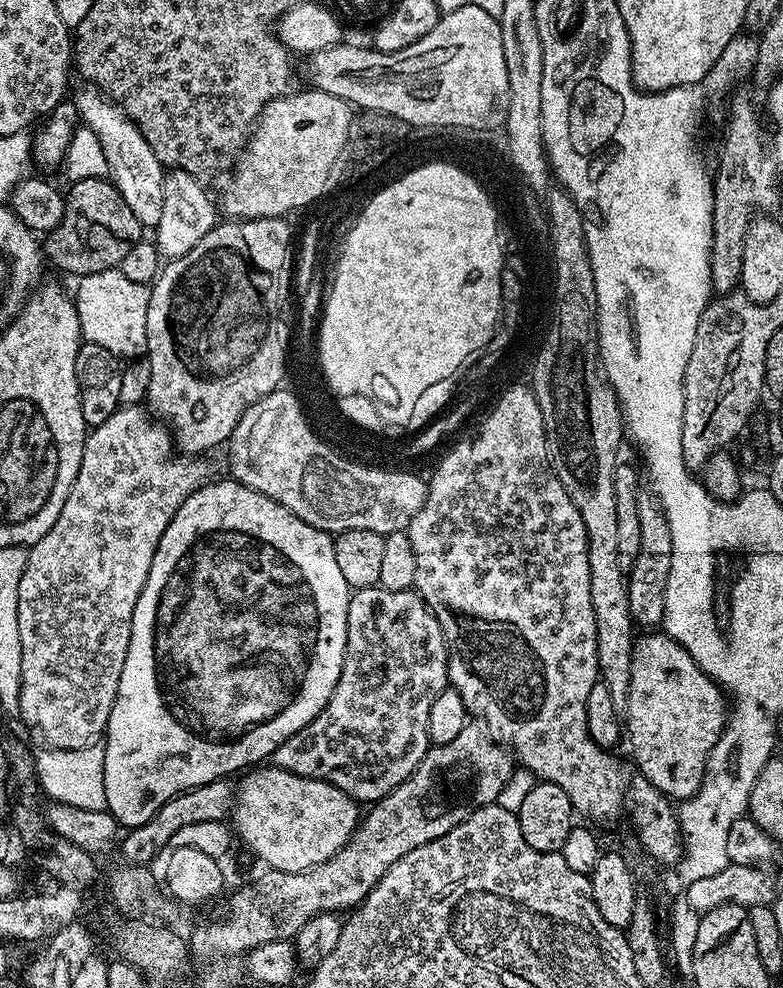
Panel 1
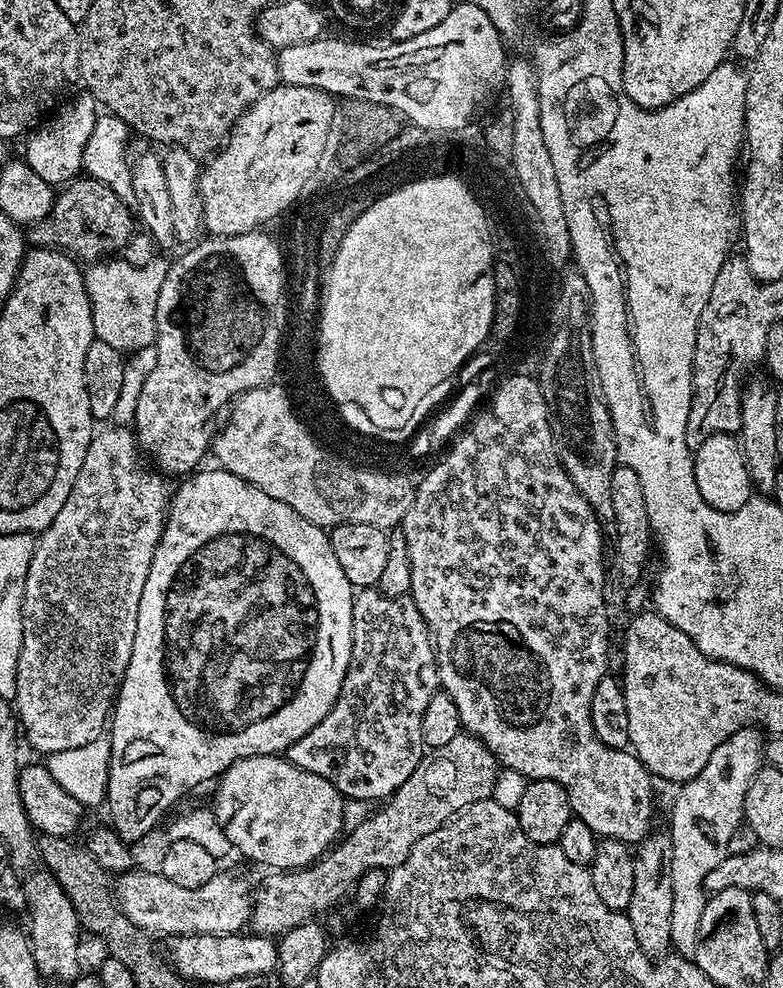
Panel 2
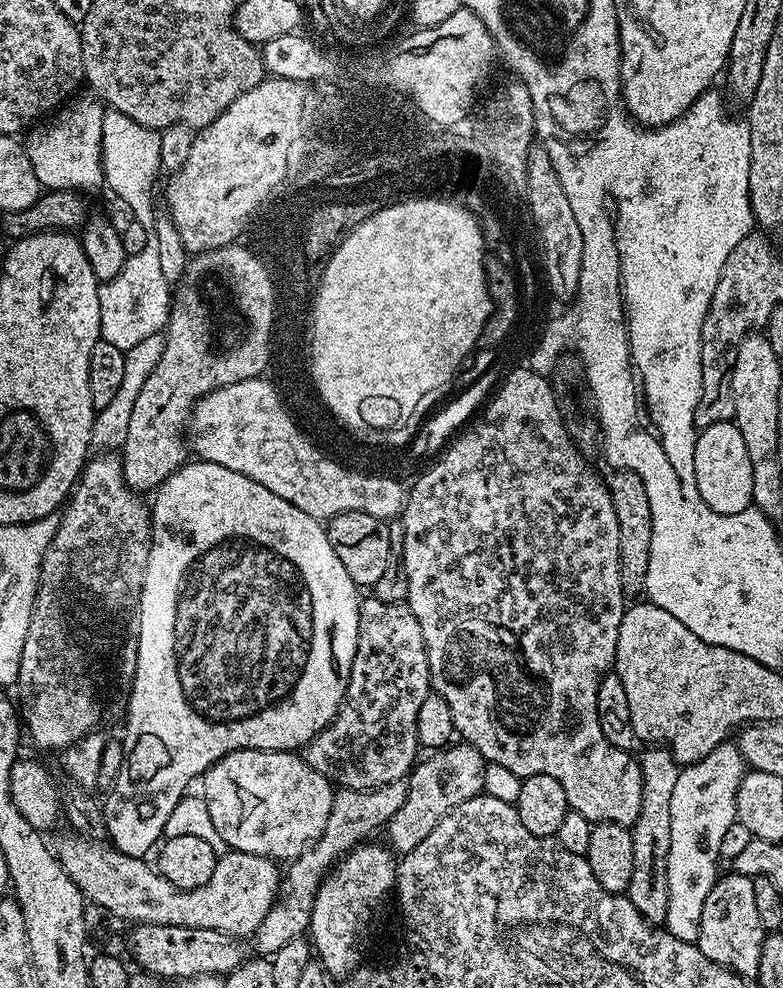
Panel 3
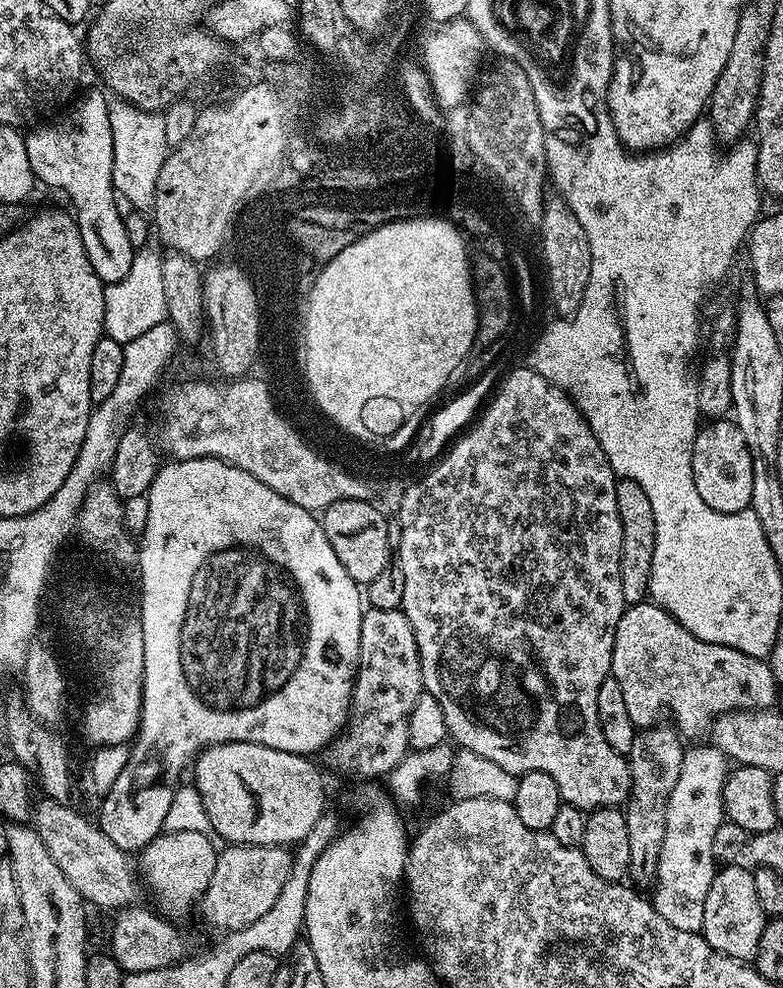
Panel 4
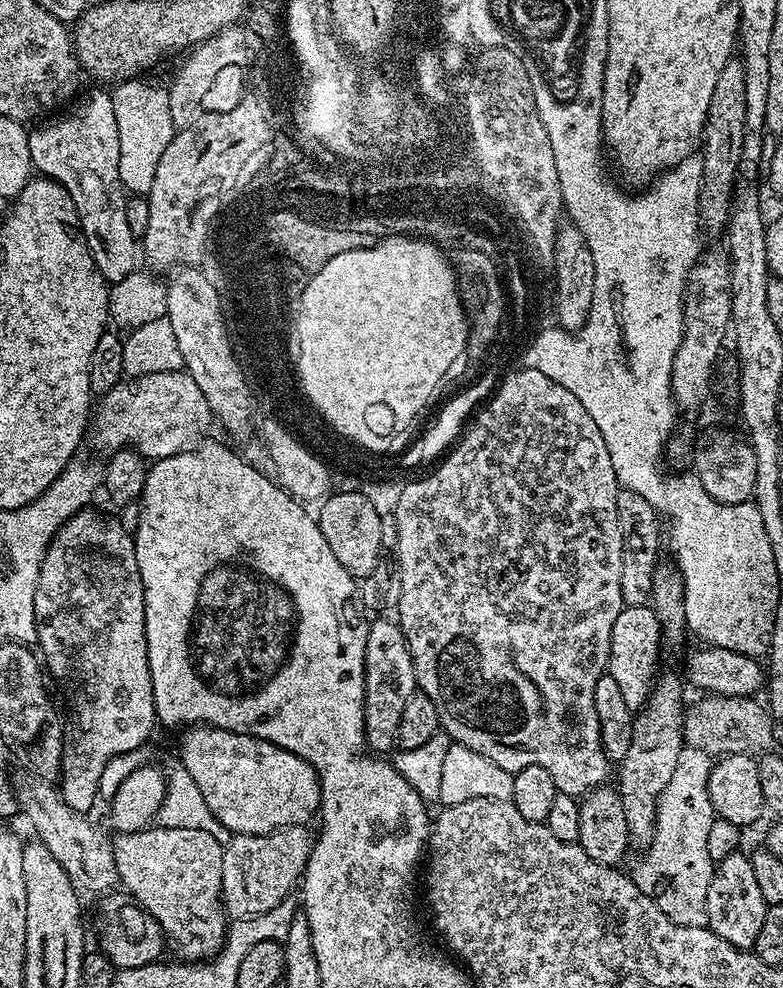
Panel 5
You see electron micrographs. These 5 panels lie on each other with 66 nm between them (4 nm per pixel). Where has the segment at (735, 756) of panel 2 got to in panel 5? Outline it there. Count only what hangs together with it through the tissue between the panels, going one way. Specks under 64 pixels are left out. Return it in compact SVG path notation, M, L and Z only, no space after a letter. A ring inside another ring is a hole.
M685 754L678 758L678 767L670 777L670 786L662 790L660 801L656 807L656 832L652 836L651 844L647 845L648 857L640 864L640 873L635 873L637 886L666 914L675 924L682 926L705 927L708 922L706 906L706 890L710 890L710 882L714 871L707 839L710 826L715 818L716 811L712 808L710 794L708 793L708 779L714 760L711 756L703 754Z

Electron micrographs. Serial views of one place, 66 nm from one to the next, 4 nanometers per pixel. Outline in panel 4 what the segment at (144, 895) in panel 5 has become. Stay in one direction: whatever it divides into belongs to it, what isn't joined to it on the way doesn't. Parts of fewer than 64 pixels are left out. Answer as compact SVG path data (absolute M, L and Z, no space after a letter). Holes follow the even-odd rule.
M194 830L163 831L140 849L138 872L158 903L168 908L188 908L191 904L193 907L204 895L206 886L210 886L210 878L214 878L217 855L218 850L206 834L194 834Z

